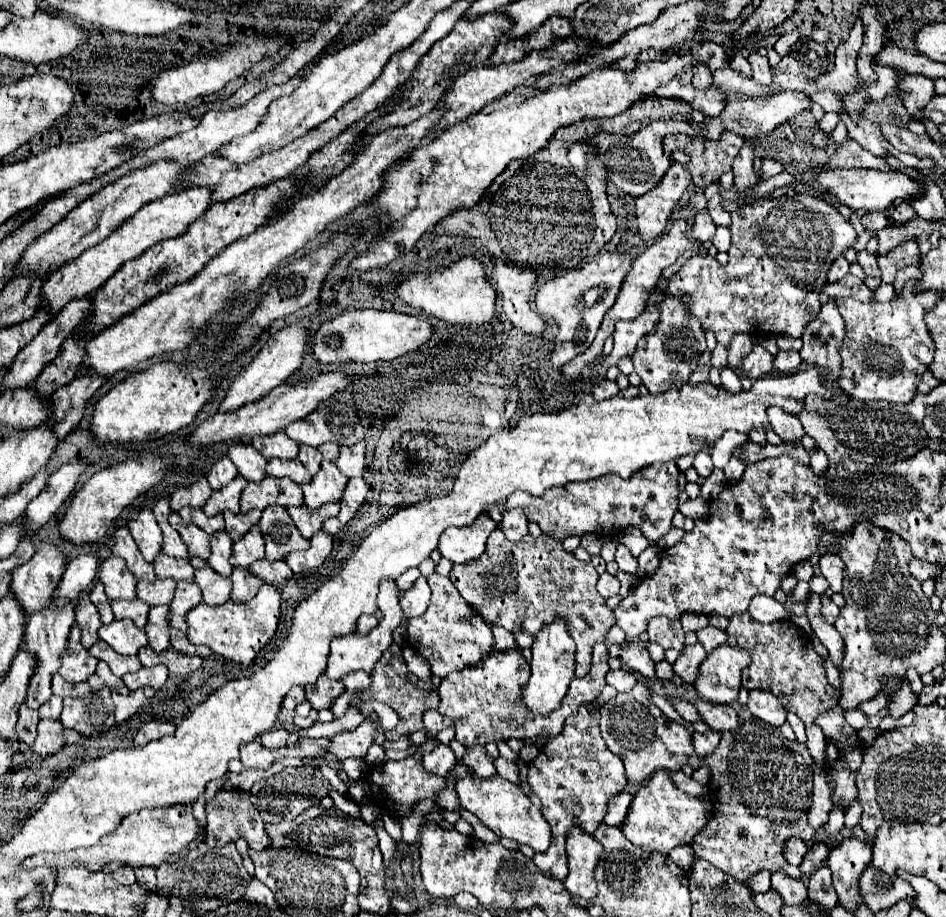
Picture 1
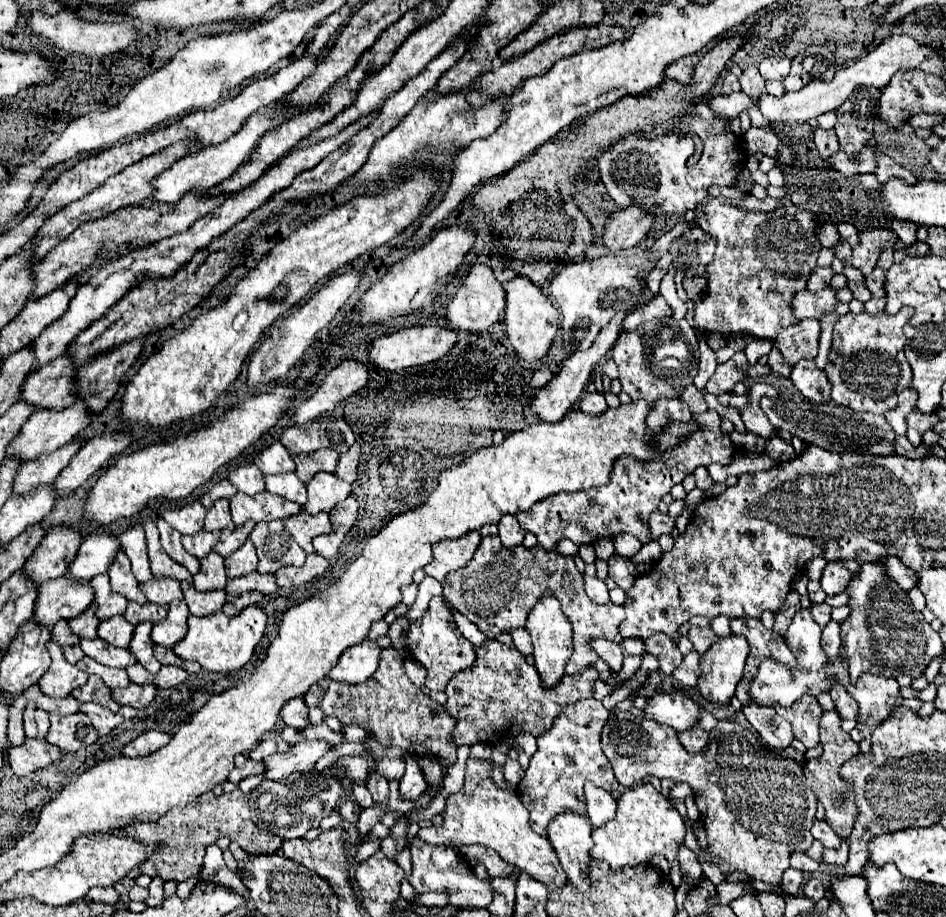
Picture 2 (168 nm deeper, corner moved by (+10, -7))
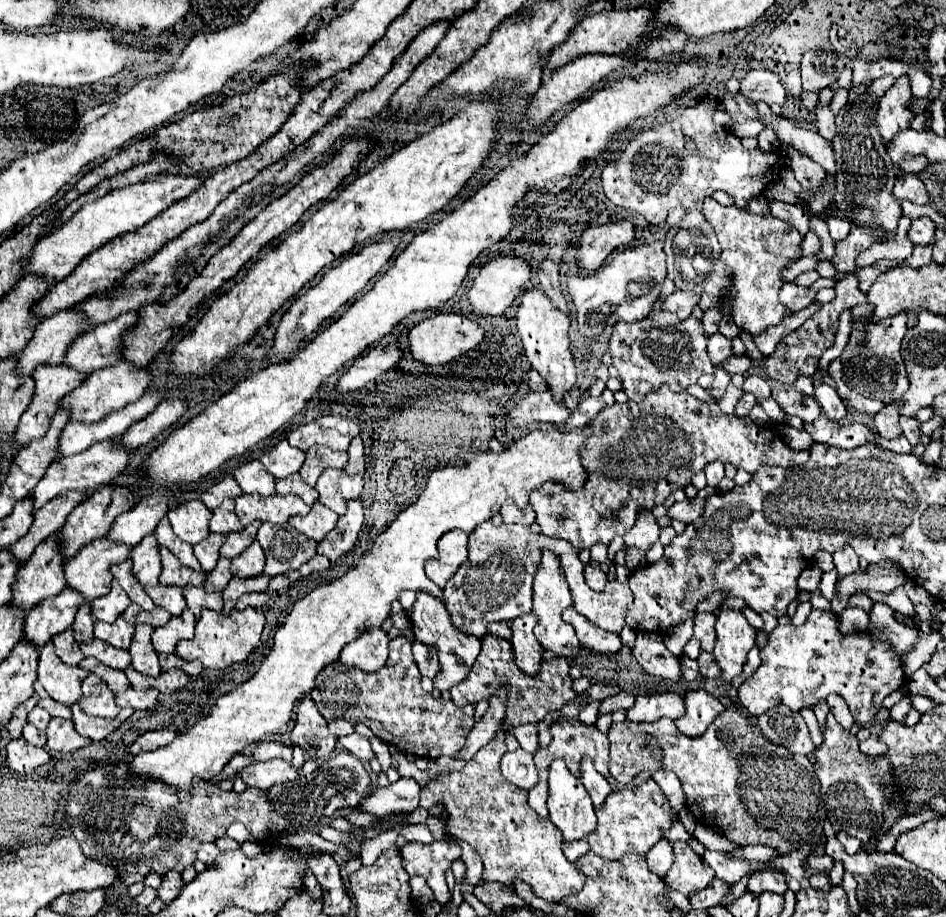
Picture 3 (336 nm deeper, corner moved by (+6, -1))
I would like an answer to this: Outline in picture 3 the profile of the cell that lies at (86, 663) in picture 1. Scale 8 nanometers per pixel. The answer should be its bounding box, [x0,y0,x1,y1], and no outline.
[39,642,89,704]

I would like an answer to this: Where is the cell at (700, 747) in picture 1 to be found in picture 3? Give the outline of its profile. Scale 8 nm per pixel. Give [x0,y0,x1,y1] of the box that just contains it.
[675,690,725,738]

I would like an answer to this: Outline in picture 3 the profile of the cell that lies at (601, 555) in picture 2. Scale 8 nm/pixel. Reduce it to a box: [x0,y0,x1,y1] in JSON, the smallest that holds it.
[623,510,661,552]

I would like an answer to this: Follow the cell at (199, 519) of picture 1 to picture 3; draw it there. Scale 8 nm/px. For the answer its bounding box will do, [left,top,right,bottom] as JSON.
[193,534,225,572]

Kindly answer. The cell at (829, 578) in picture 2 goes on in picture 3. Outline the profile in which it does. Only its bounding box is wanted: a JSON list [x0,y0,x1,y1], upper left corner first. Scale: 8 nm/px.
[833,546,859,580]

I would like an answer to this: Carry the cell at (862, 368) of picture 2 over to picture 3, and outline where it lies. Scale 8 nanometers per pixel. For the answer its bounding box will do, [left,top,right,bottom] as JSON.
[829,314,909,414]

